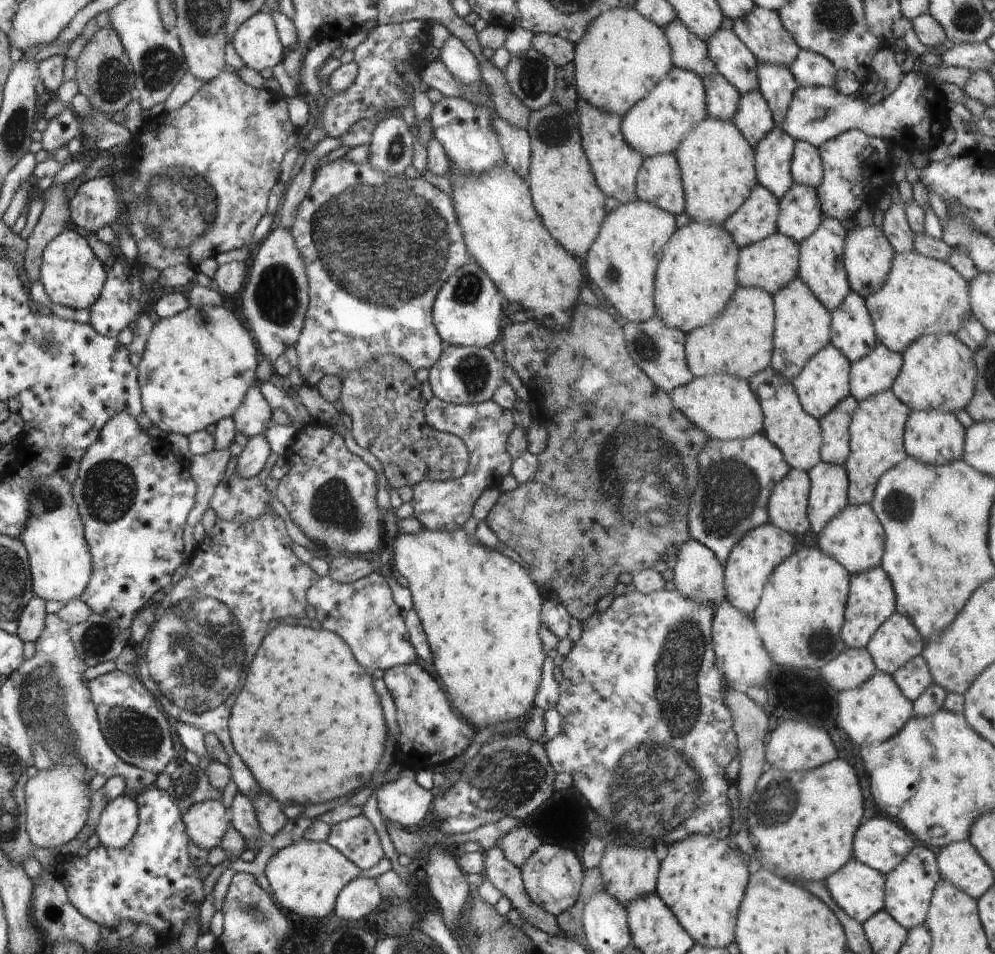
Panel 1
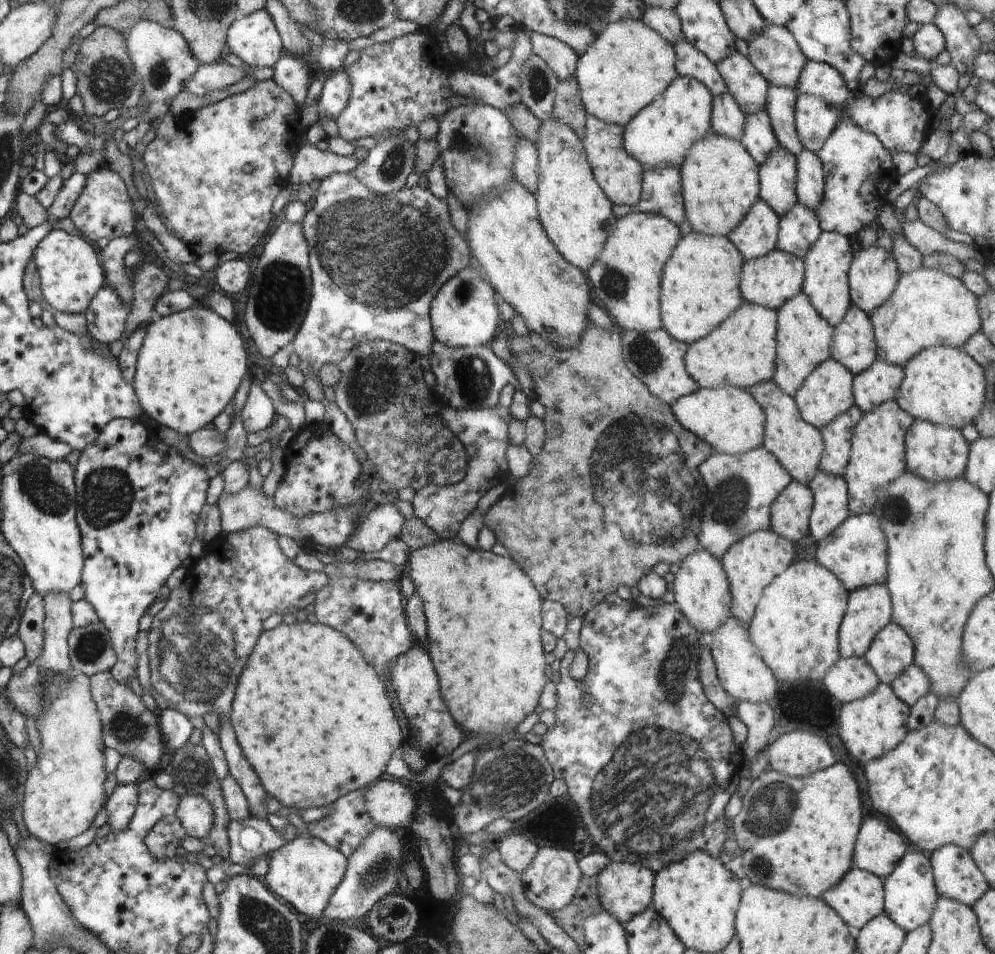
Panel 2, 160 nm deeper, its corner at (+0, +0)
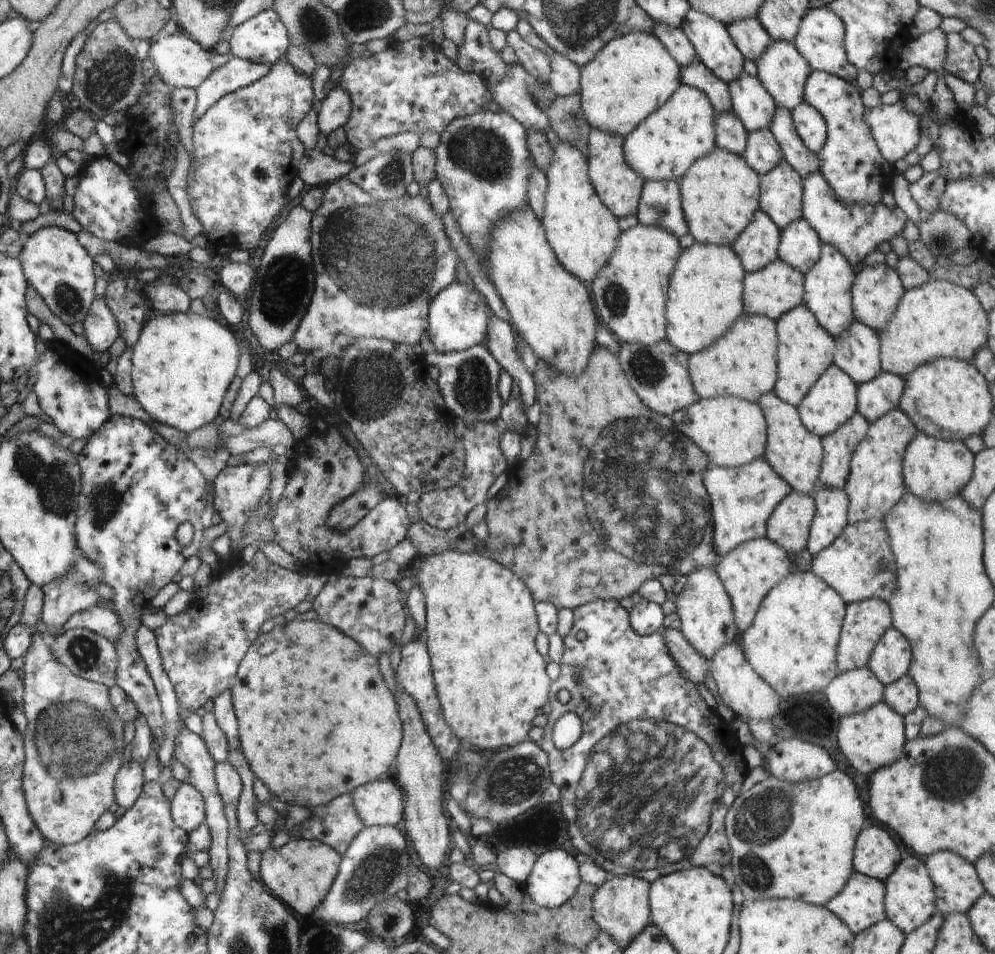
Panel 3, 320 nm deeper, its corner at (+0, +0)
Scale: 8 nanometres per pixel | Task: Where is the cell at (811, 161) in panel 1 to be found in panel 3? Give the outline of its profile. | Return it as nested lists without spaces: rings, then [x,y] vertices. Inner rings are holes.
[[[812,173],[802,177],[803,184],[803,216],[802,218],[814,229],[822,243],[831,244],[851,266],[858,266],[864,258],[874,252],[882,242],[890,242],[894,236],[903,234],[907,216],[897,205],[892,208],[878,203],[845,204],[833,193],[822,173]]]

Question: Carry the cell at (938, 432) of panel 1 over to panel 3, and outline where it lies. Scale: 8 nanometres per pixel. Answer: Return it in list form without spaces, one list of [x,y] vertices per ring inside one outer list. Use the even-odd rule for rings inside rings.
[[[919,432],[903,454],[903,477],[907,492],[924,501],[942,502],[961,494],[973,475],[975,455],[962,441],[940,440]]]

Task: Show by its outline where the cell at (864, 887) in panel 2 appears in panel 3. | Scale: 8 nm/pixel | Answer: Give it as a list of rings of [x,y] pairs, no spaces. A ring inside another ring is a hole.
[[[854,871],[845,887],[825,907],[857,935],[887,918],[885,884]]]

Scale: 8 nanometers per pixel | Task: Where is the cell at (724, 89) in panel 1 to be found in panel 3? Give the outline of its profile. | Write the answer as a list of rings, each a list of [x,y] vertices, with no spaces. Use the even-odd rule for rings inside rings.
[[[733,111],[715,113],[715,146],[743,156],[747,145],[747,130]]]

